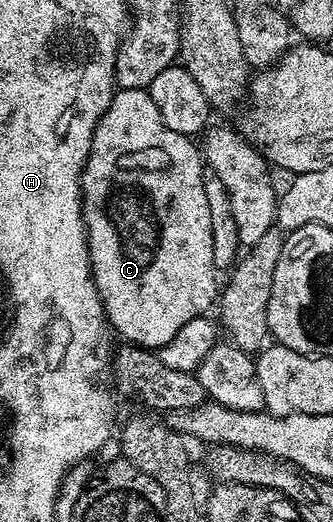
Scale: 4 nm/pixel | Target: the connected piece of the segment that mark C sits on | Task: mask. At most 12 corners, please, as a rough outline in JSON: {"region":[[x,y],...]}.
{"region":[[118,89],[82,169],[90,270],[157,351],[220,297],[204,158]]}

